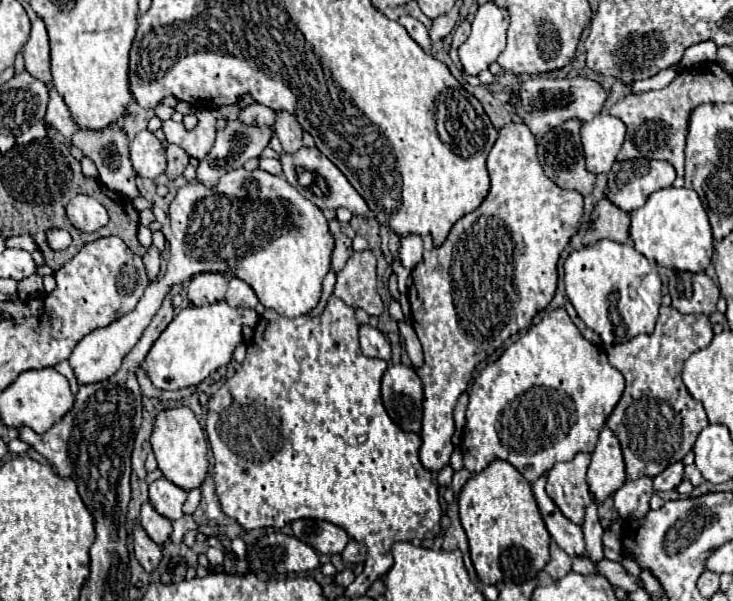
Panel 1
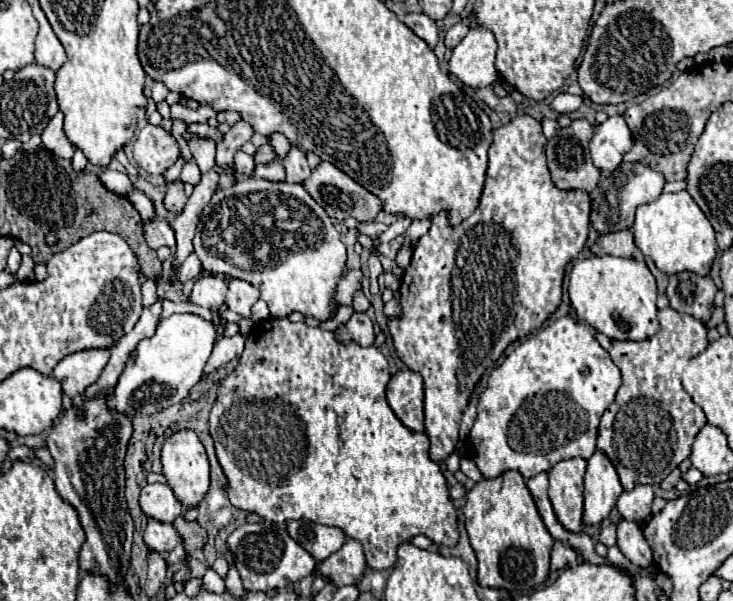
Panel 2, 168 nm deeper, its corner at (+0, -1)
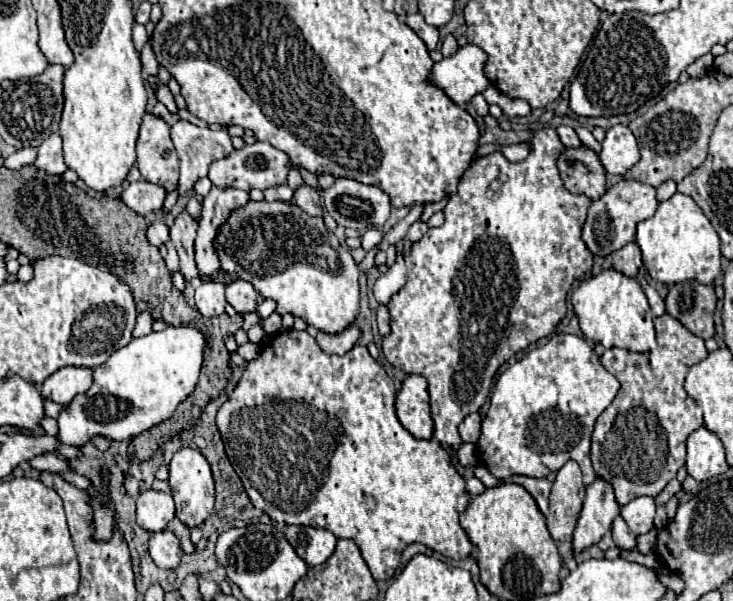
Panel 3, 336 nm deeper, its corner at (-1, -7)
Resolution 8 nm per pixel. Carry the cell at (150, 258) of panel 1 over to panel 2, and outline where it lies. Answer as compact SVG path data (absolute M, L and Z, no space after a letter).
M144 277L142 279L144 283L142 283L142 303L144 305L152 305L154 301L156 301L156 283L154 283L154 279L148 279L148 277Z

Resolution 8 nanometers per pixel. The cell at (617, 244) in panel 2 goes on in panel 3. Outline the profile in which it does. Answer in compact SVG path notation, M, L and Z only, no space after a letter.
M627 243L619 251L607 255L603 261L603 269L615 269L627 277L637 277L637 271L641 266L641 249L637 247L637 243Z

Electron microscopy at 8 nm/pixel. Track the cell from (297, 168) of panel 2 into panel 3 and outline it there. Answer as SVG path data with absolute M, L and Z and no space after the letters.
M301 185L295 191L295 205L313 215L313 217L323 217L323 209L321 209L321 201L319 201L319 193L315 189L311 189L309 185Z

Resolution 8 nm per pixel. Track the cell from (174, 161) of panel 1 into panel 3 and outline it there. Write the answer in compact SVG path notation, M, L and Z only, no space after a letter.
M183 211L171 227L171 243L179 253L179 261L181 261L179 273L187 281L199 277L199 269L195 263L195 247L193 247L195 237L197 237L197 221L187 211Z

